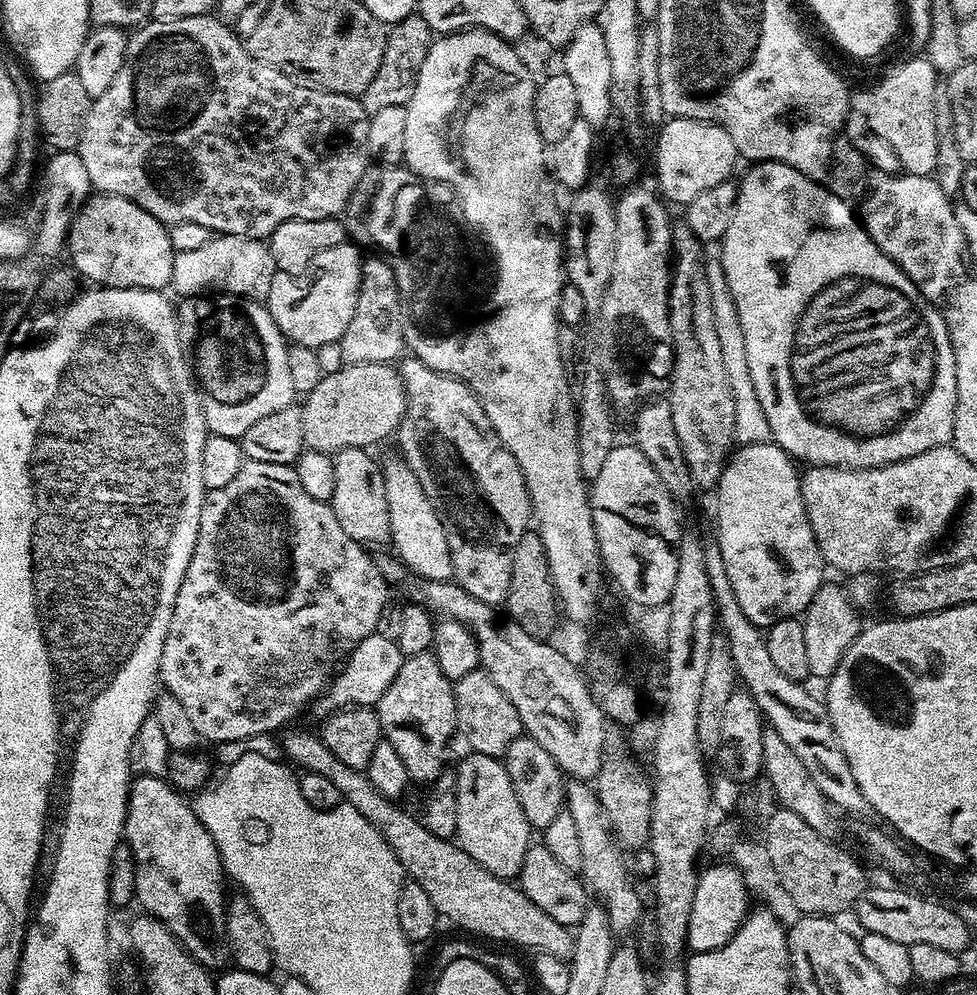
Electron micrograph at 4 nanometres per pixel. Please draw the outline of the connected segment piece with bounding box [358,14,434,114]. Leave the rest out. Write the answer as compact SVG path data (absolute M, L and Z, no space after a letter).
M418 14L407 16L405 20L400 20L388 28L382 66L378 66L378 74L374 74L370 86L366 86L364 93L358 97L360 105L369 114L389 106L407 106L410 98L414 98L418 70L422 70L422 62L426 62L426 54L430 50L433 39L431 26Z

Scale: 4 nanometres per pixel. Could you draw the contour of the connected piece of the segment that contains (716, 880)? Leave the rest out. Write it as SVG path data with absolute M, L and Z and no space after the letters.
M730 862L716 864L699 873L690 910L687 947L692 952L720 949L738 931L750 911L750 893L739 869Z

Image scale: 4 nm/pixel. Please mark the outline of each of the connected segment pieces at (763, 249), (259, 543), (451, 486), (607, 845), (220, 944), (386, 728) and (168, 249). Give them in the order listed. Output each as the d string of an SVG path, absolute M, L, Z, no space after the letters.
M762 160L753 163L752 169L745 177L738 180L736 201L734 202L734 218L730 218L730 226L726 226L722 246L722 270L726 270L726 282L730 286L730 294L734 298L734 306L738 310L738 322L742 322L742 338L746 338L746 363L750 366L750 378L754 382L754 390L758 393L758 402L762 402L762 410L770 422L772 440L779 444L783 452L797 461L805 460L805 465L834 466L835 468L881 468L883 464L893 464L899 460L910 458L914 454L922 454L931 448L945 447L951 441L952 427L954 426L954 406L956 405L956 379L954 378L954 346L950 342L950 334L942 314L929 300L921 294L920 288L901 268L868 237L868 232L860 223L855 211L848 207L834 194L830 194L823 184L816 184L806 174L794 170L777 160Z
M245 459L243 466L238 470L238 474L226 486L218 486L211 489L204 497L204 505L202 506L202 514L198 522L198 542L194 546L194 554L190 558L190 566L186 566L186 574L182 578L182 586L178 590L178 598L174 602L174 614L170 614L170 626L168 627L168 637L162 646L162 658L160 659L159 683L170 694L174 694L174 698L178 698L178 702L182 702L182 707L186 709L186 714L190 718L190 723L194 726L194 730L198 730L201 741L217 740L220 744L232 744L235 740L248 740L251 736L260 736L263 732L272 732L275 728L283 729L289 723L295 712L300 712L304 708L304 703L311 696L319 697L321 693L327 689L334 673L337 671L338 665L348 659L348 655L358 646L358 642L362 642L362 638L373 635L377 631L376 628L380 624L380 615L384 612L384 607L388 604L388 588L389 581L385 580L384 575L380 572L380 565L375 559L371 560L367 556L365 547L357 542L354 538L350 538L350 534L346 534L346 530L342 530L342 526L338 526L338 518L334 518L331 503L315 500L310 498L310 494L306 494L306 490L302 490L302 482L298 482L298 474L295 467L290 464L275 464L274 462L258 462L257 460Z
M409 355L407 359L401 359L398 364L398 371L406 390L406 410L402 414L402 422L396 427L394 433L394 440L400 443L399 455L408 463L410 470L414 470L418 482L422 482L422 490L426 490L426 498L430 498L430 502L442 522L442 530L446 530L446 546L450 546L452 574L455 583L459 584L462 590L466 590L466 594L478 598L478 602L486 602L493 606L503 605L507 601L510 590L510 566L514 566L514 546L518 546L522 534L529 531L530 517L532 516L532 500L528 496L524 475L514 458L514 454L510 454L510 450L502 442L502 438L498 438L490 418L486 418L486 410L482 410L478 398L462 381L426 366L426 362L422 362L414 355Z
M569 779L564 785L564 804L566 811L574 817L580 849L582 849L579 871L582 873L585 885L594 893L595 899L597 896L601 900L597 901L608 915L613 933L630 931L639 922L644 908L640 905L640 896L636 893L635 886L628 881L628 868L624 865L623 858L620 857L621 849L604 816L602 802L598 802L595 787L582 780Z
M140 774L133 779L128 790L128 809L124 819L123 839L132 848L136 863L135 903L141 904L143 911L155 920L161 920L180 940L180 945L209 970L220 970L229 963L228 943L224 937L224 914L226 911L226 895L224 896L224 880L226 873L224 864L218 854L218 846L214 838L202 826L196 817L196 809L188 804L183 795L177 792L164 776Z
M431 651L404 659L398 674L394 674L394 682L390 682L375 710L383 739L398 750L409 781L431 785L438 774L445 771L444 751L448 748L452 732L454 736L457 731L454 684L446 678L446 674L442 674L442 666L438 666Z
M93 194L79 205L76 219L68 234L67 255L72 255L72 264L93 285L106 288L154 288L164 290L171 285L174 258L169 229L158 218L154 218L142 206L121 196Z

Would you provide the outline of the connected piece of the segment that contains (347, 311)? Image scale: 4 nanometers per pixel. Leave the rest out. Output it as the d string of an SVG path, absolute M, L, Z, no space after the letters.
M352 242L330 246L330 250L322 250L322 254L315 256L301 276L276 272L274 278L267 281L268 313L291 343L318 349L340 341L346 326L350 326L350 318L354 318L354 306L360 293L364 260L359 251L361 249Z

